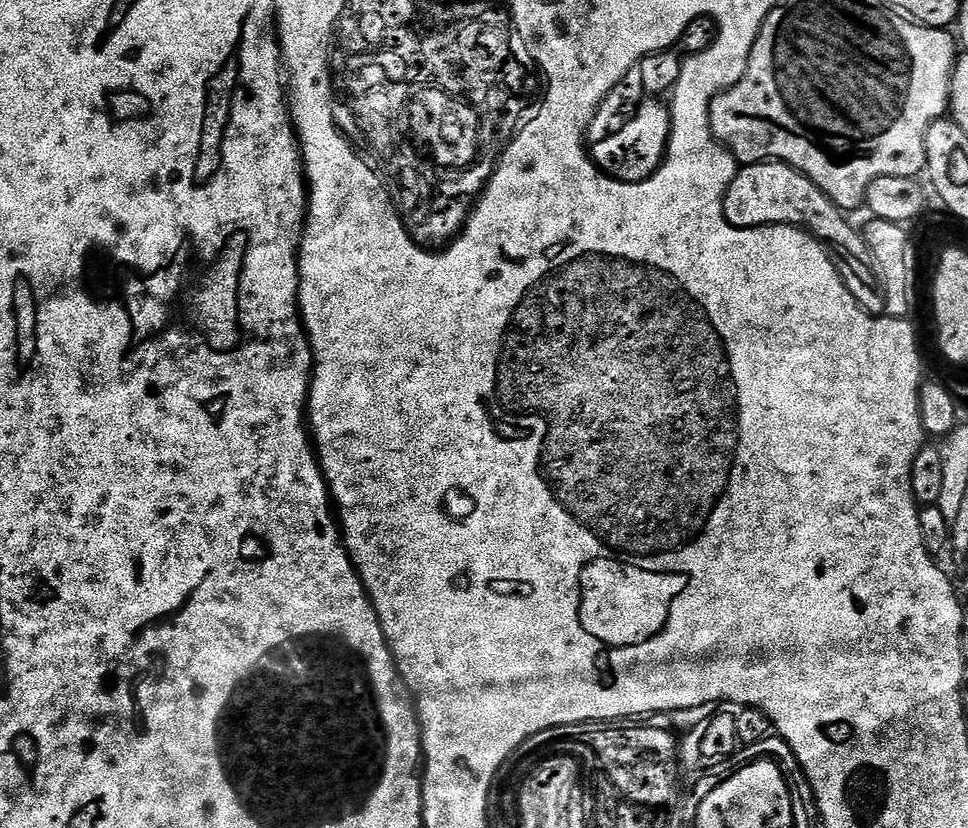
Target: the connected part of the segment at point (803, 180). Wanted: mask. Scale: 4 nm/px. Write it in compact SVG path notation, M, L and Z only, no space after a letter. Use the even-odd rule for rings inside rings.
M780 160L743 165L724 195L723 214L735 228L790 224L808 229L832 249L836 268L851 296L872 315L885 313L885 282L877 270L873 252L868 248L863 233L847 221L849 219L845 213L830 202L828 196L810 178L806 178L798 167Z

